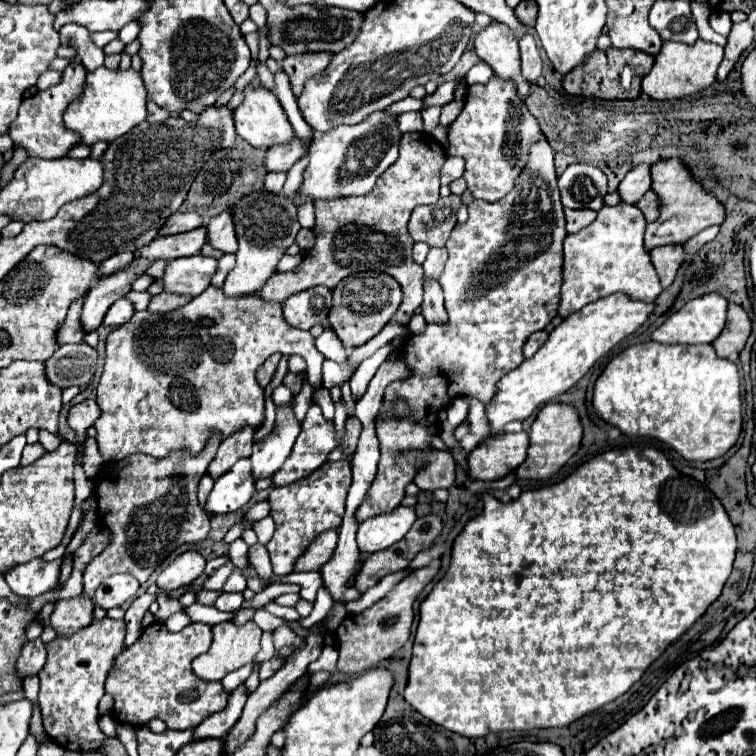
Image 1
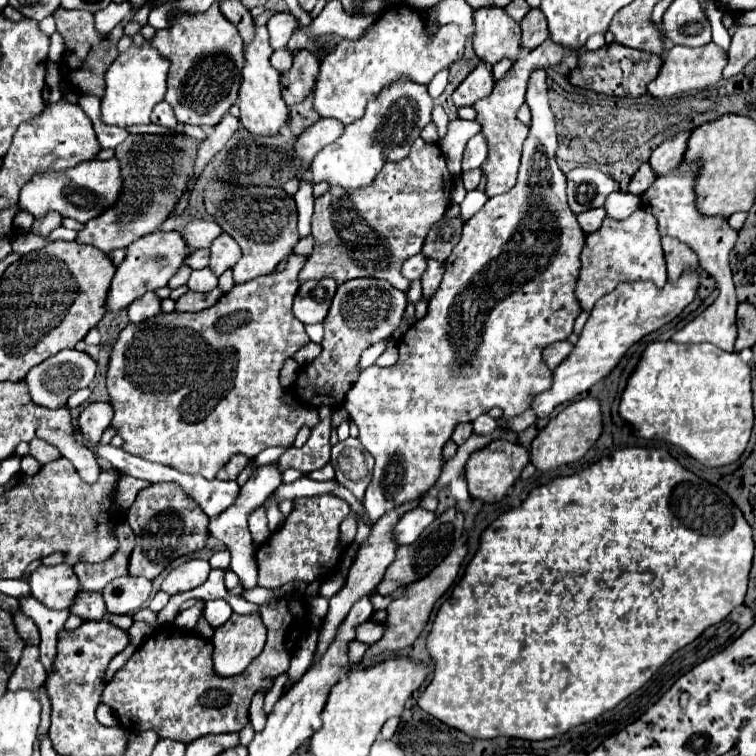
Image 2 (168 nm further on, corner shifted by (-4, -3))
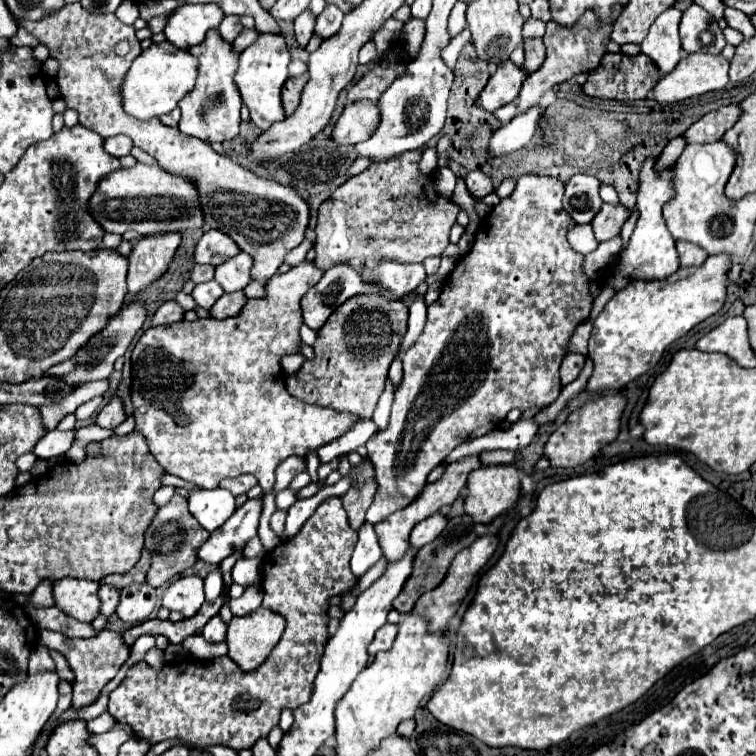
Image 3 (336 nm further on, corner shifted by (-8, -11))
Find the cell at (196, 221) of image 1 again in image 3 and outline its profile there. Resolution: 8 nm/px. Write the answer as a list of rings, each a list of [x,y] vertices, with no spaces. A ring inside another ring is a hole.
[[[210,229],[198,241],[194,257],[196,257],[196,263],[200,265],[206,263],[206,265],[218,267],[220,263],[224,263],[224,259],[238,253],[240,253],[240,247],[236,247],[236,243],[228,235],[224,235],[218,229]]]

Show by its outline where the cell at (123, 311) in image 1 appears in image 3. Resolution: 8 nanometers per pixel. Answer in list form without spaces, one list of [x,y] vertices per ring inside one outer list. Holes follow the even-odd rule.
[[[166,301],[154,315],[152,325],[168,325],[168,323],[178,323],[184,319],[184,309],[176,301]]]

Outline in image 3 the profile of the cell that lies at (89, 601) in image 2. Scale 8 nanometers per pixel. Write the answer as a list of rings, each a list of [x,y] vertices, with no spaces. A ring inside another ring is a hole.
[[[100,583],[100,599],[102,599],[100,613],[102,615],[114,615],[116,607],[120,603],[120,591],[116,587],[108,587],[108,585]]]

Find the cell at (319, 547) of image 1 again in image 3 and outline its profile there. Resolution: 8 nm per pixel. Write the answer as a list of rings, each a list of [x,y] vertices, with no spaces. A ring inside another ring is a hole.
[[[368,479],[360,487],[350,487],[348,493],[342,497],[342,503],[344,503],[344,509],[348,513],[352,529],[360,529],[362,527],[364,515],[366,515],[370,503],[372,503],[376,487],[378,487],[376,479]]]

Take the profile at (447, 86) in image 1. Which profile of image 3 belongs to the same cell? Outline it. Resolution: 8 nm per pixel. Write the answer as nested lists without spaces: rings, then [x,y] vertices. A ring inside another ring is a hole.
[[[512,61],[500,63],[496,73],[490,77],[488,85],[480,93],[478,107],[484,107],[486,111],[496,111],[498,107],[512,103],[520,93],[524,79],[526,79],[524,67],[518,67]]]

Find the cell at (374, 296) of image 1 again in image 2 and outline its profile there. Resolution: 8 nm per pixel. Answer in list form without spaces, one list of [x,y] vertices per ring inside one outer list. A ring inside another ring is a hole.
[[[352,279],[342,285],[338,285],[338,291],[332,299],[332,307],[328,311],[328,317],[324,319],[324,341],[322,341],[322,353],[308,363],[298,379],[296,379],[296,395],[298,399],[308,407],[340,407],[344,403],[344,397],[348,389],[358,379],[358,359],[360,353],[386,339],[392,337],[394,329],[400,325],[404,309],[406,309],[406,293],[398,291],[384,279]]]

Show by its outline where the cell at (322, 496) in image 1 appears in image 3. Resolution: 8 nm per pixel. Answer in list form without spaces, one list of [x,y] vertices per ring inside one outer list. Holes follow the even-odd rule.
[[[330,497],[318,505],[314,515],[304,523],[298,535],[292,539],[284,539],[274,551],[266,553],[262,565],[262,591],[264,591],[264,607],[274,609],[284,615],[286,631],[278,643],[278,647],[268,655],[268,659],[254,671],[240,671],[230,657],[216,657],[210,667],[198,661],[182,661],[166,665],[162,671],[148,667],[144,661],[134,663],[124,681],[110,693],[108,713],[122,723],[128,723],[134,729],[136,737],[146,741],[160,743],[166,739],[184,739],[188,745],[226,745],[236,751],[252,749],[258,739],[266,739],[268,731],[278,725],[282,709],[296,709],[300,703],[306,703],[308,695],[312,695],[312,679],[316,679],[316,671],[320,671],[320,655],[324,653],[324,643],[328,643],[328,607],[330,597],[350,593],[360,577],[350,571],[350,557],[358,539],[358,531],[354,531],[348,523],[348,515],[342,507],[340,497]]]

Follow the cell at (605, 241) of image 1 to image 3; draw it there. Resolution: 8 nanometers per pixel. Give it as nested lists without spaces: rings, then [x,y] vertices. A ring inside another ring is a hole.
[[[648,157],[642,163],[638,201],[636,201],[636,209],[640,215],[638,215],[636,229],[632,233],[628,247],[624,251],[620,251],[620,257],[616,259],[616,263],[610,265],[610,269],[602,277],[604,285],[614,287],[616,291],[626,287],[634,279],[664,279],[670,273],[678,271],[678,267],[680,267],[676,241],[672,239],[672,235],[664,223],[664,217],[662,217],[664,203],[668,203],[668,199],[672,199],[672,195],[674,195],[674,191],[672,191],[674,165],[666,167],[664,171],[656,171],[656,161],[658,161],[658,157]]]

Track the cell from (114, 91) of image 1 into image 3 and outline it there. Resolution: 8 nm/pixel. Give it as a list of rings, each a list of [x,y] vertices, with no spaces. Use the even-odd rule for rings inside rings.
[[[164,41],[160,45],[152,43],[150,49],[142,51],[128,71],[122,83],[124,95],[124,109],[126,113],[138,119],[150,119],[164,113],[170,113],[178,101],[192,91],[196,85],[196,59],[188,53],[188,49],[172,47],[172,43]]]

